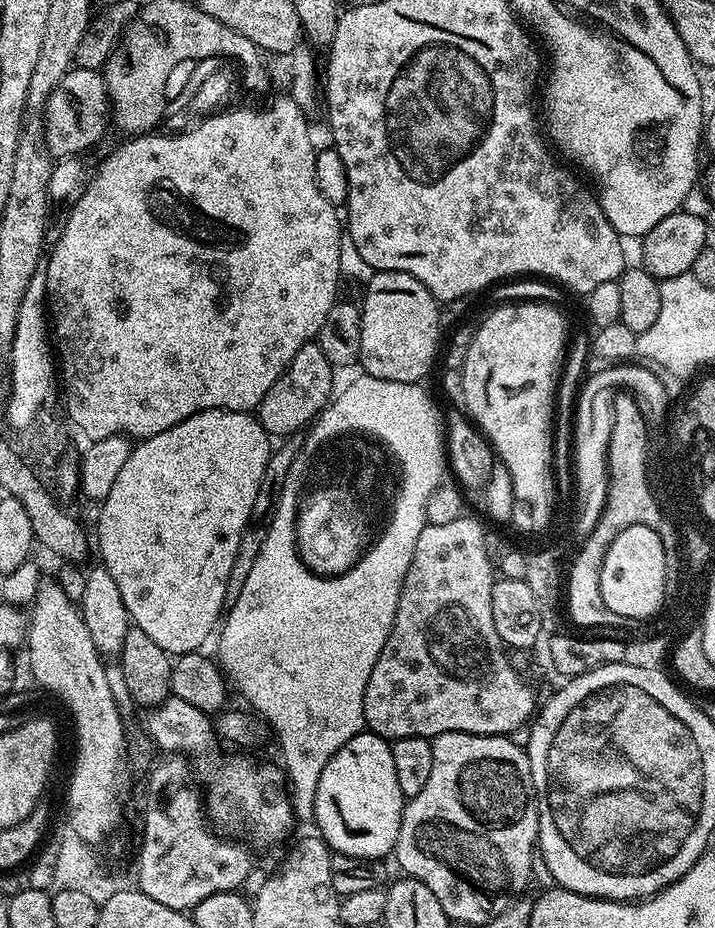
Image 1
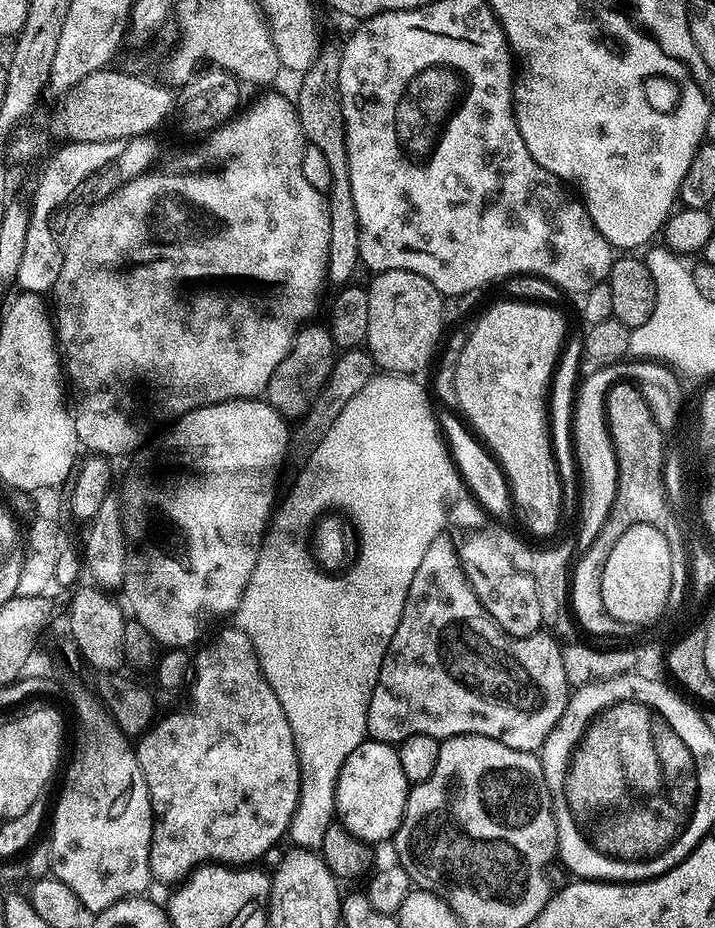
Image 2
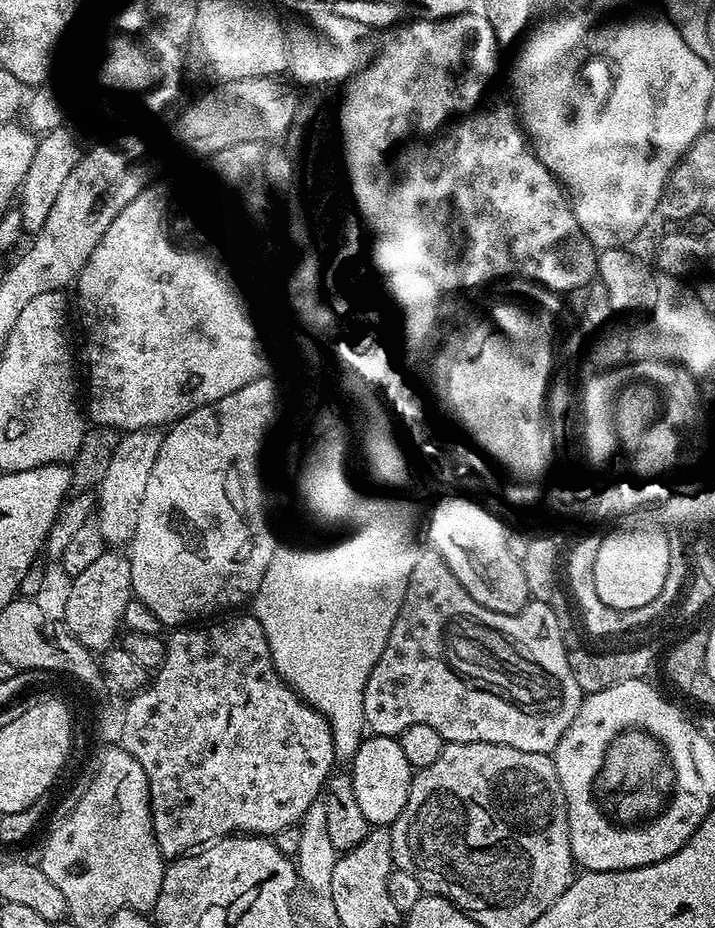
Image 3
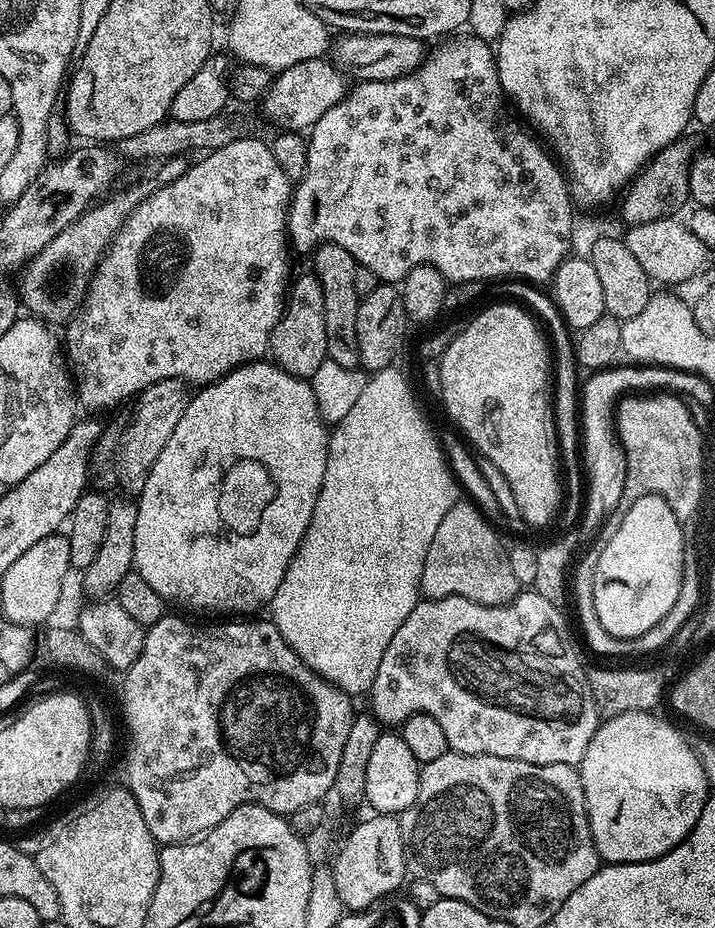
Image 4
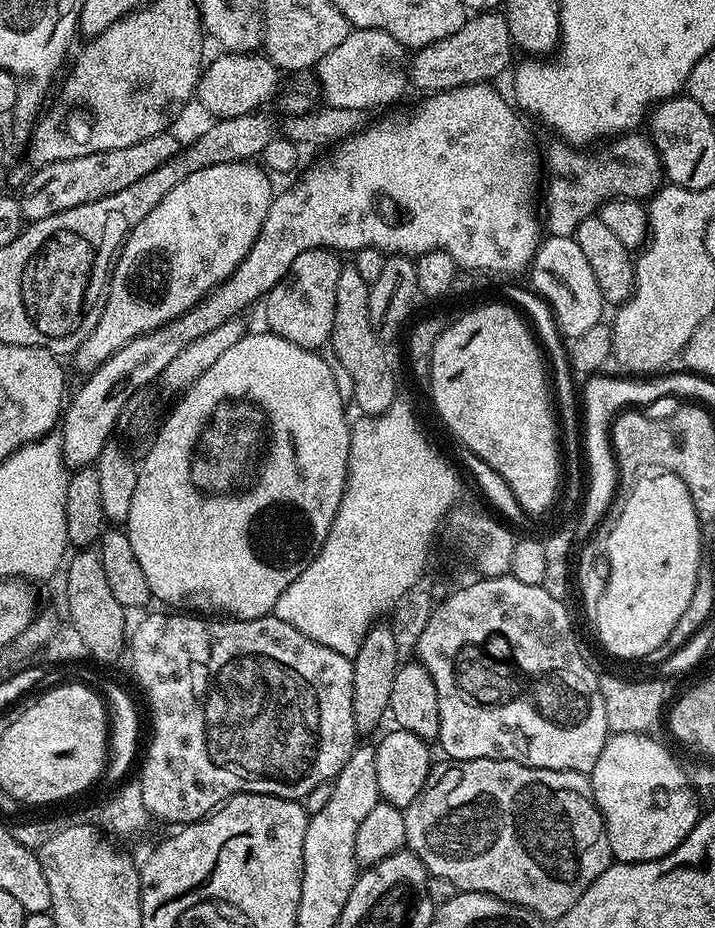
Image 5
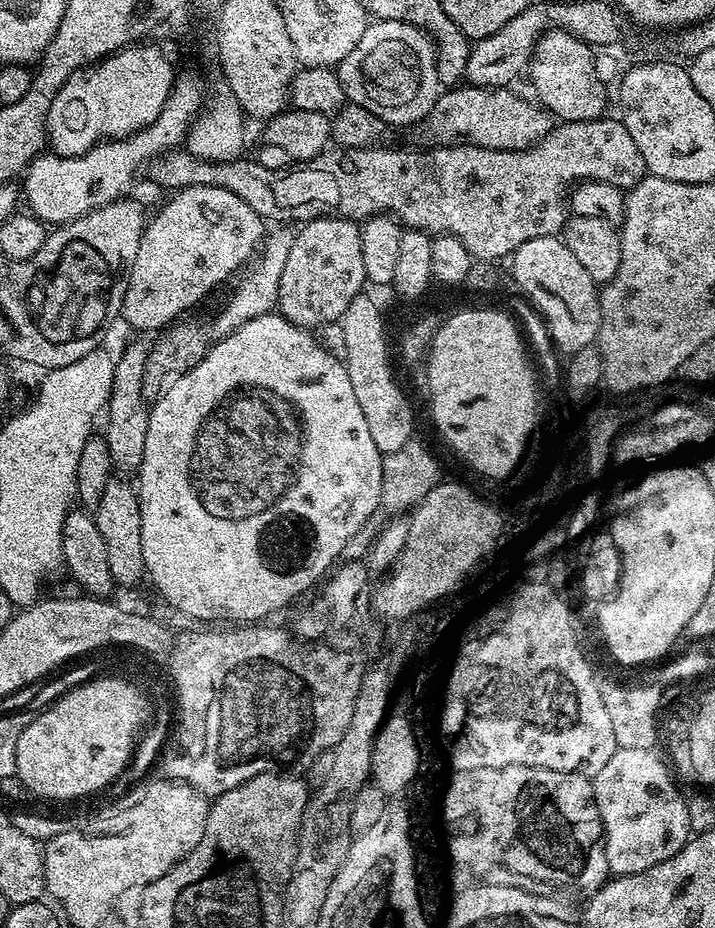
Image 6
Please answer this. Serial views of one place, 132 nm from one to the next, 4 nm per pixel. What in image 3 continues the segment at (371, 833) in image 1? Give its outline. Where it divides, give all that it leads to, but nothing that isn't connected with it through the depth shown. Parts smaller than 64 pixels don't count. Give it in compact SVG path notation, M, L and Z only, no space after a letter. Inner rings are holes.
M369 735L361 740L359 750L350 761L350 775L354 798L358 798L358 807L369 825L390 826L400 817L408 801L414 770L406 762L397 737Z

